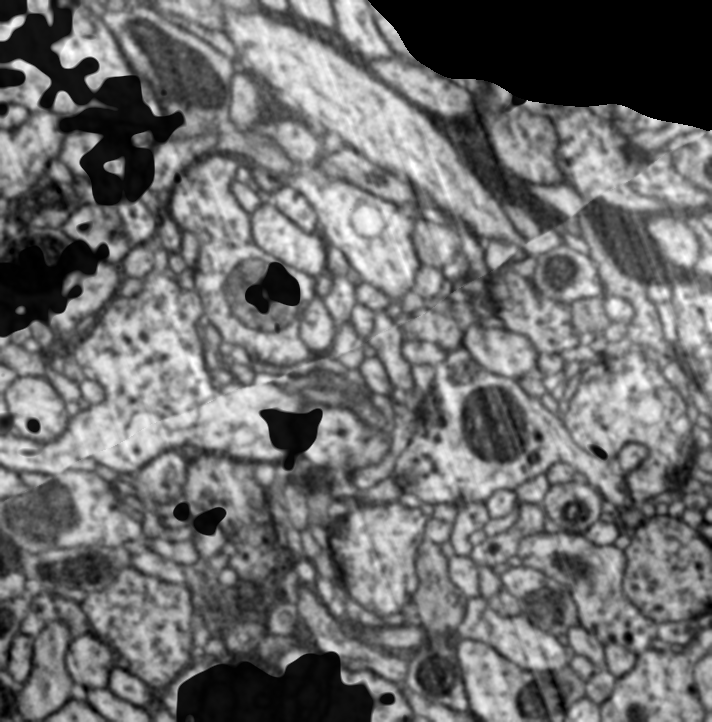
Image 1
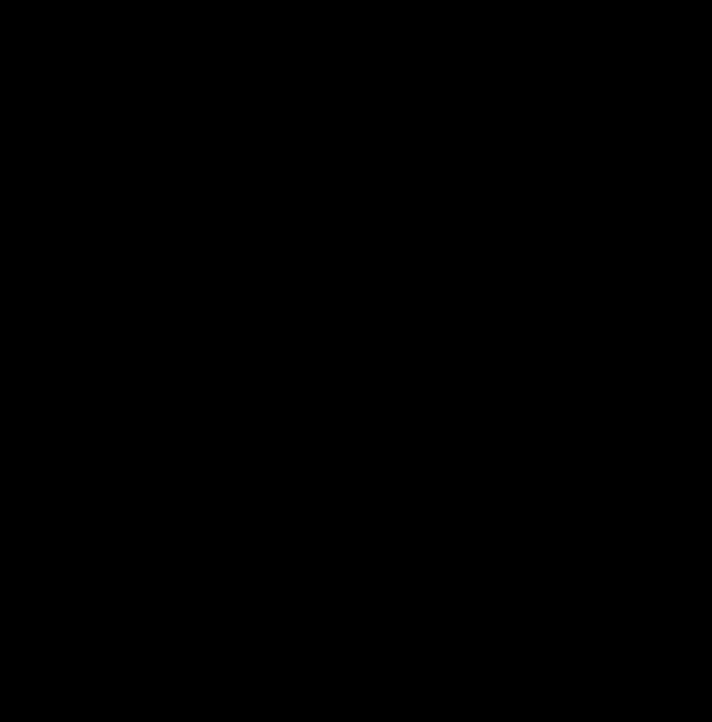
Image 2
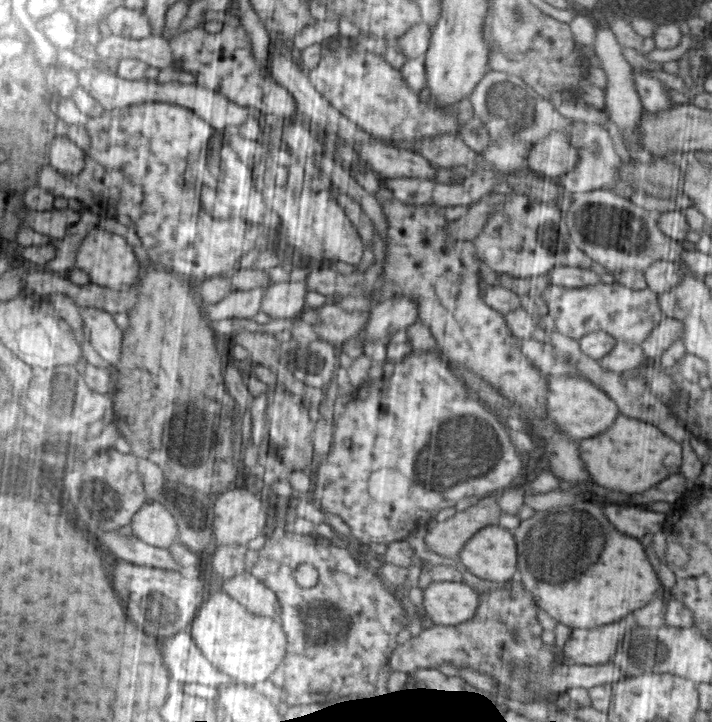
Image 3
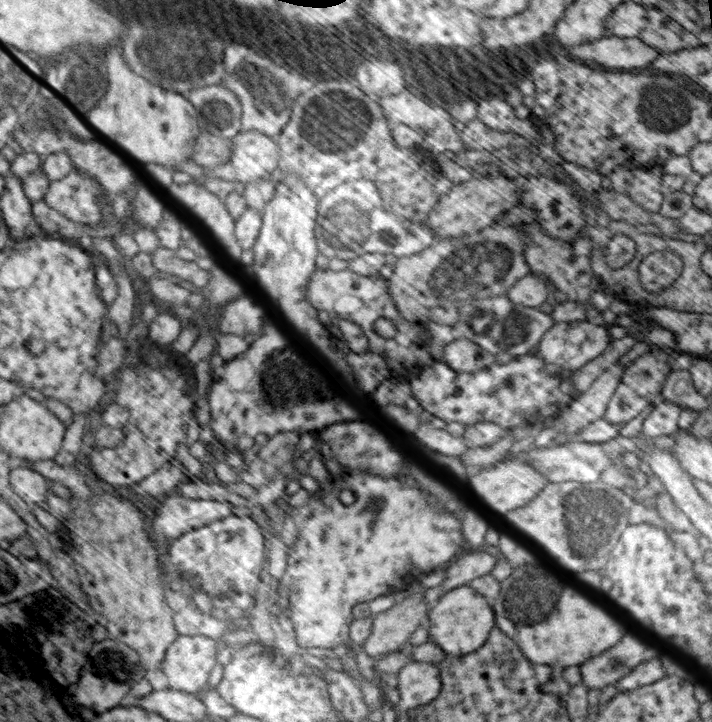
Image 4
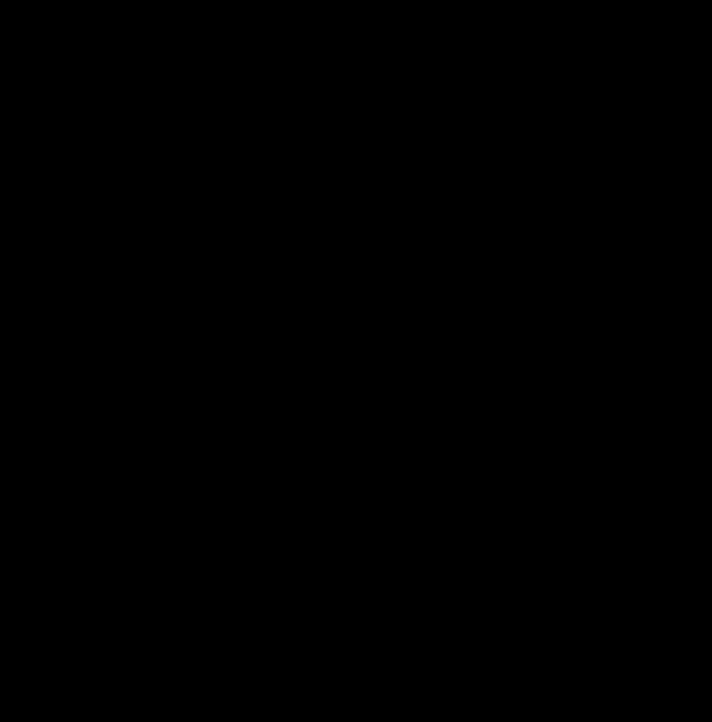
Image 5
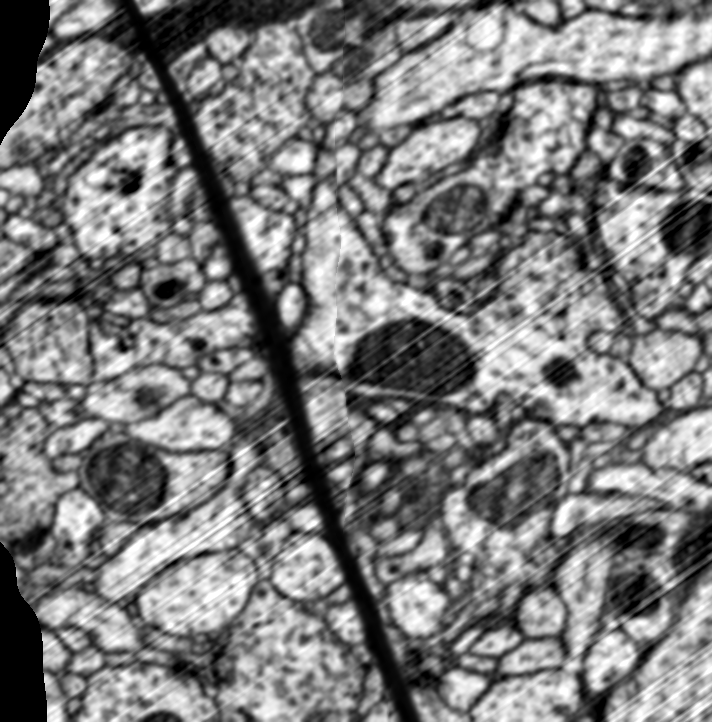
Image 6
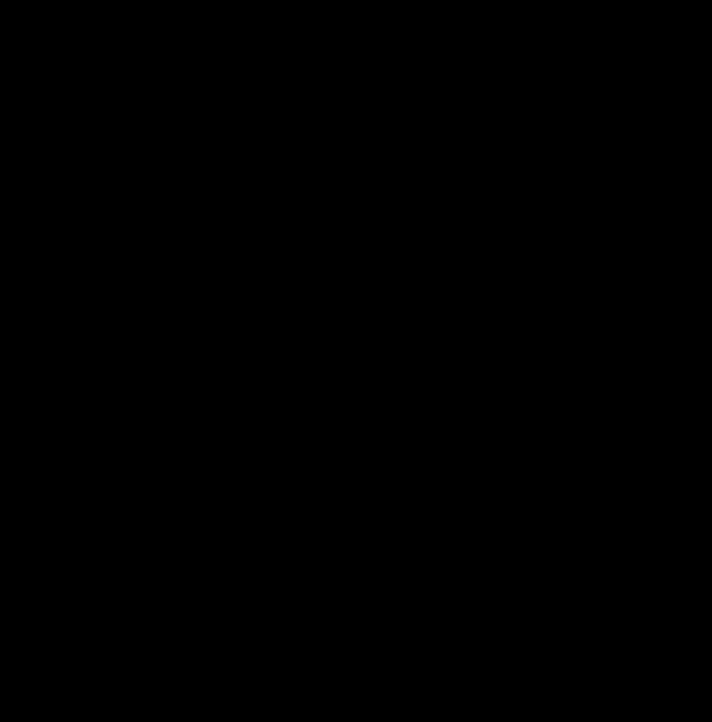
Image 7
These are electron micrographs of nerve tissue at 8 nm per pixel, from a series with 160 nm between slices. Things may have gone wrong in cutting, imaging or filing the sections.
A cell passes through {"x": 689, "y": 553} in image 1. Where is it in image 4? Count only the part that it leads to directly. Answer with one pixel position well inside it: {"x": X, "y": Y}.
{"x": 642, "y": 380}

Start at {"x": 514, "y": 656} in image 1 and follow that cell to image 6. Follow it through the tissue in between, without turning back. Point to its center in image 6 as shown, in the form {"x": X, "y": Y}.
{"x": 186, "y": 425}

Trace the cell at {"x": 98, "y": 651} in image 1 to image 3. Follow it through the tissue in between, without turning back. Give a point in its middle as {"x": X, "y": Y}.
{"x": 240, "y": 518}

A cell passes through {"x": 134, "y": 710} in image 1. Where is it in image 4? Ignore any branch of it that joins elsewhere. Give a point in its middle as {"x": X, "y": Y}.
{"x": 186, "y": 709}

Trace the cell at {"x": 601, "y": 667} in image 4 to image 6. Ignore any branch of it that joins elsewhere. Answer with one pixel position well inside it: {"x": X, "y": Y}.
{"x": 111, "y": 629}

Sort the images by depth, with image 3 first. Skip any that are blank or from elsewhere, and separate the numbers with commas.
3, 4, 6, 1

